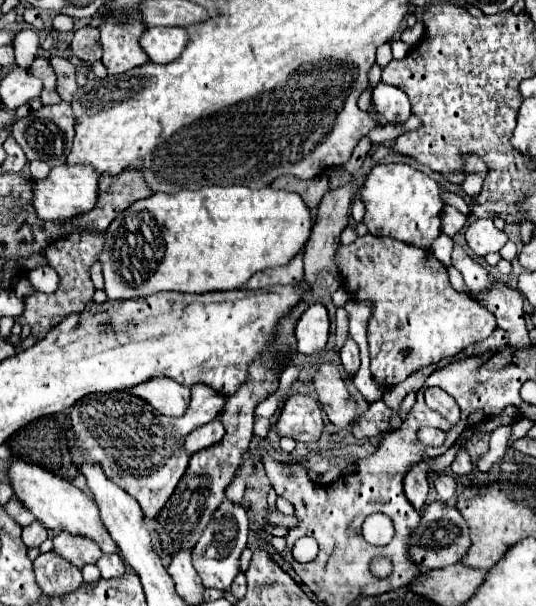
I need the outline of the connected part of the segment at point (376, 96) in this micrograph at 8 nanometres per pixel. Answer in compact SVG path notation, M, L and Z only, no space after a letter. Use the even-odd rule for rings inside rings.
M383 81L371 87L371 99L377 107L377 113L381 113L389 123L405 123L411 115L407 95L401 89L391 87Z

